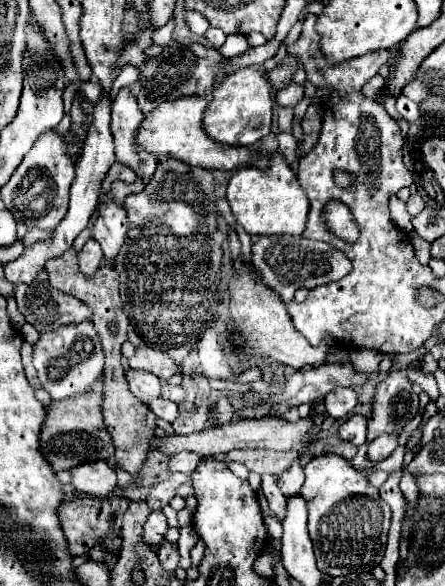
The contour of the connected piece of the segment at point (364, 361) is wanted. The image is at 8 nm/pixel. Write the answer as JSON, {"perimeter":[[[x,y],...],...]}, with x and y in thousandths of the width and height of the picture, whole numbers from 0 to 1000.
{"perimeter":[[[791,597],[787,601],[787,618],[809,631],[809,635],[845,635],[854,621],[858,604],[849,597]]]}

